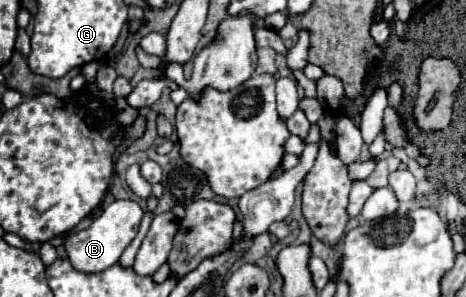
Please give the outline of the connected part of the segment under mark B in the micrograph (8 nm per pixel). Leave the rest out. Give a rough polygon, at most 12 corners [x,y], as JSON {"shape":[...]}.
{"shape":[[113,201],[65,239],[71,265],[101,273],[135,239],[143,209]]}

